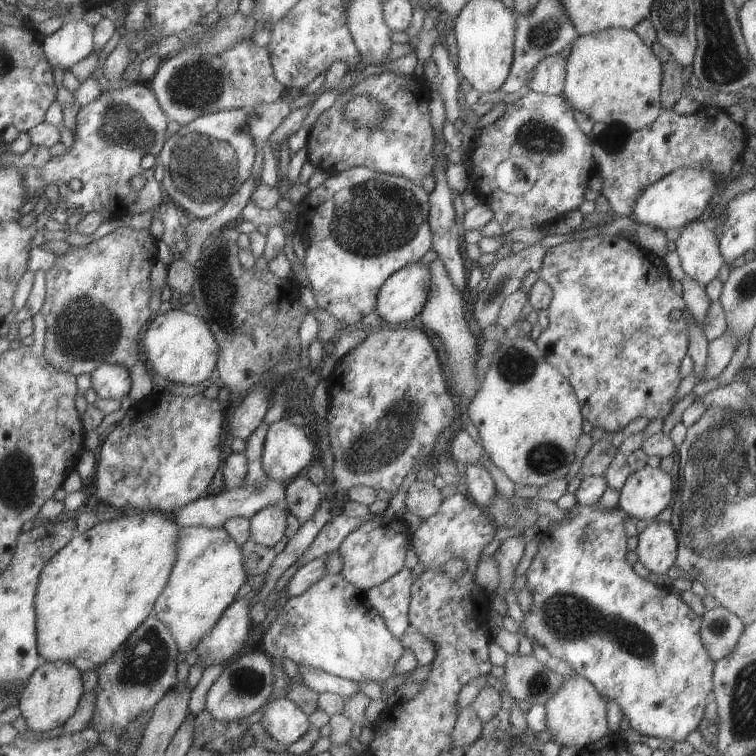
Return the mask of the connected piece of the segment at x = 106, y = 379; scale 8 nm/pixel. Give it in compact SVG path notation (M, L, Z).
M100 364L89 373L90 387L99 399L120 400L130 391L130 376L119 365Z

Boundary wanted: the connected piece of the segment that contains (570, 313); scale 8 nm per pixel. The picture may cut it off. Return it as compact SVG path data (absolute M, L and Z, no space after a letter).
M602 234L580 240L570 239L567 242L546 248L538 271L539 278L551 288L552 299L546 308L547 327L540 330L535 344L543 358L551 366L554 366L572 386L579 401L582 417L593 427L602 428L604 432L615 432L638 416L643 416L649 421L651 419L663 420L677 402L674 396L675 389L681 379L678 373L679 363L688 349L688 320L685 315L677 313L679 308L684 307L684 300L680 294L673 292L671 279L662 259L619 234L613 236Z

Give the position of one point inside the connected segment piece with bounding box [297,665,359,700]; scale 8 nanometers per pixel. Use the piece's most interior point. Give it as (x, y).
(316, 679)

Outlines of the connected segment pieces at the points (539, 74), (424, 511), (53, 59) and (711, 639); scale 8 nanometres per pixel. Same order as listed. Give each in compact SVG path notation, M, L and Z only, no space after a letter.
M559 54L541 58L526 82L528 90L542 95L558 95L564 87L564 62Z
M416 478L409 484L405 493L404 508L406 512L421 519L431 516L437 512L442 501L439 491L431 481L421 481Z
M68 19L68 21L61 25L59 29L55 30L55 32L43 36L43 38L41 38L41 50L48 65L51 68L59 66L59 68L65 71L82 58L85 58L94 48L92 39L93 27L94 26L87 24L84 20L75 21L74 19Z
M721 605L705 611L700 619L700 641L705 652L714 661L729 654L743 632L742 620Z

